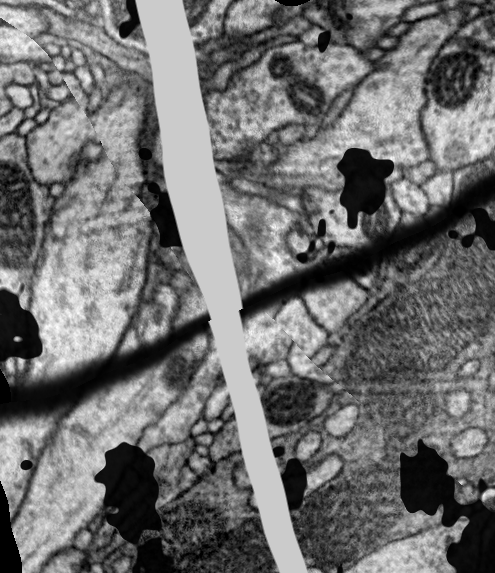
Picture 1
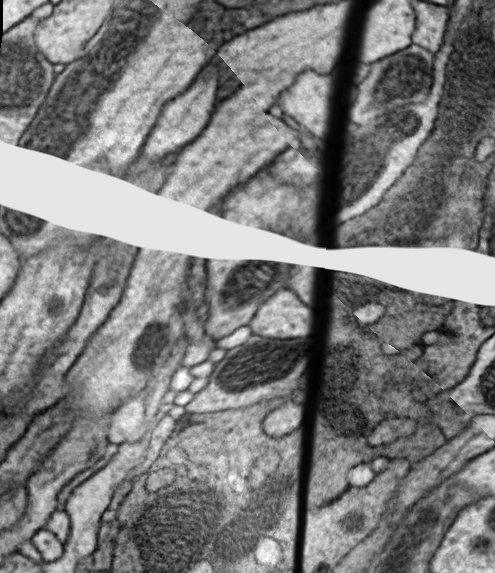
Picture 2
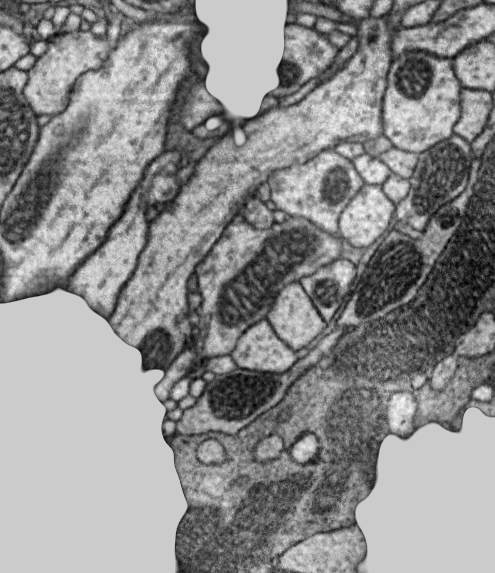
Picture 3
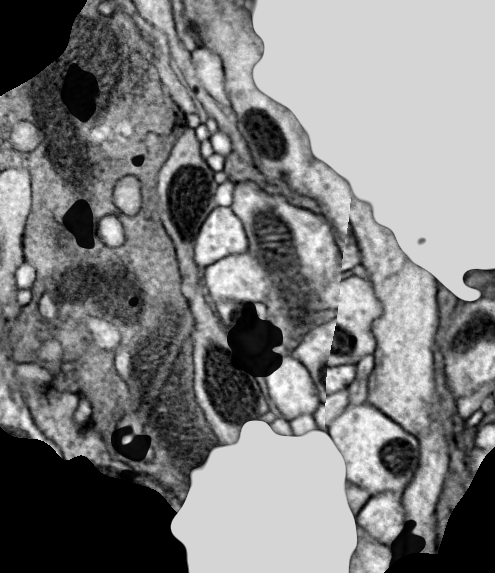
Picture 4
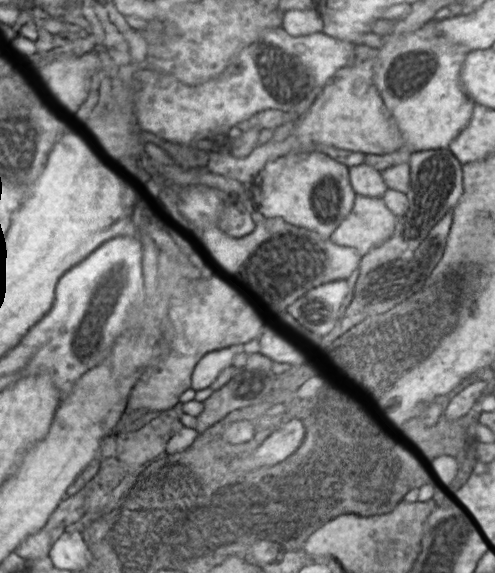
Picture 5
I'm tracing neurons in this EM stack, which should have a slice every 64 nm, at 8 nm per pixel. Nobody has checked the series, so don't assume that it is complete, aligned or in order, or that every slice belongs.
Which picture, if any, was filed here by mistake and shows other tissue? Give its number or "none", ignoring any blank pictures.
none

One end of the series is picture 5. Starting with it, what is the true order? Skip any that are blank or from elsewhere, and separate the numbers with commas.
5, 1, 3, 4, 2

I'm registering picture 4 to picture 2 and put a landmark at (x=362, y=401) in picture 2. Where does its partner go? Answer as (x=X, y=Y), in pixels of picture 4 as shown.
(x=85, y=305)

